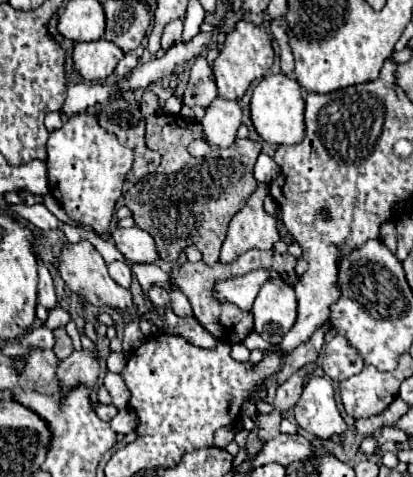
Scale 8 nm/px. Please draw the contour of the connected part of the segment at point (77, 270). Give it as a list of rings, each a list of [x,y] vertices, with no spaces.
[[[82,239],[80,243],[72,245],[68,243],[64,249],[62,249],[62,257],[60,257],[60,275],[62,279],[66,281],[66,285],[78,293],[84,301],[96,305],[96,307],[110,307],[110,309],[116,309],[116,311],[126,311],[130,305],[132,305],[132,293],[124,287],[120,287],[108,273],[108,267],[102,259],[102,255],[94,249],[94,245],[86,239]]]

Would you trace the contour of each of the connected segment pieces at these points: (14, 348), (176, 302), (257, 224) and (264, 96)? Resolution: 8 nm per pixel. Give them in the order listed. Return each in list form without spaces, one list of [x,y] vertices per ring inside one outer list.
[[[38,327],[32,329],[30,333],[26,333],[26,335],[24,335],[22,339],[18,339],[18,341],[8,341],[8,343],[4,343],[2,353],[4,353],[4,355],[10,355],[10,357],[16,357],[16,355],[20,355],[20,353],[30,353],[32,347],[36,347],[36,349],[51,349],[54,343],[53,331],[46,329],[46,327]]]
[[[176,289],[170,291],[170,299],[172,299],[172,311],[178,317],[190,317],[192,315],[192,305],[182,291],[176,291]]]
[[[260,183],[246,207],[232,217],[228,235],[220,249],[220,263],[232,263],[250,249],[270,249],[280,239],[276,219],[262,207],[266,195],[268,185]]]
[[[284,73],[266,75],[252,91],[250,117],[256,133],[266,143],[274,143],[274,145],[300,143],[300,139],[304,137],[304,97],[296,79]]]

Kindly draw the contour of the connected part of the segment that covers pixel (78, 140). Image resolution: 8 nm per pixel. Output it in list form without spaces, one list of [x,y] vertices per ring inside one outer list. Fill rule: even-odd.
[[[72,115],[58,131],[48,137],[48,187],[72,221],[94,227],[96,233],[110,235],[116,201],[122,195],[126,173],[132,167],[132,151],[98,125],[96,115]]]

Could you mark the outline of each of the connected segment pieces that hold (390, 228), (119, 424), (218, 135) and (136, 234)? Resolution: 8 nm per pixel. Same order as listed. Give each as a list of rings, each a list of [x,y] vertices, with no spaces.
[[[392,221],[384,223],[380,227],[380,239],[384,241],[384,245],[394,253],[396,251],[396,225]]]
[[[122,409],[118,415],[110,421],[110,427],[118,435],[128,435],[136,429],[136,413],[132,409]]]
[[[220,95],[206,107],[206,115],[200,121],[206,141],[218,147],[230,147],[236,139],[236,131],[242,123],[242,109],[236,101],[228,101]]]
[[[138,227],[114,229],[112,241],[128,263],[154,263],[160,259],[152,237],[146,231],[140,231]]]

